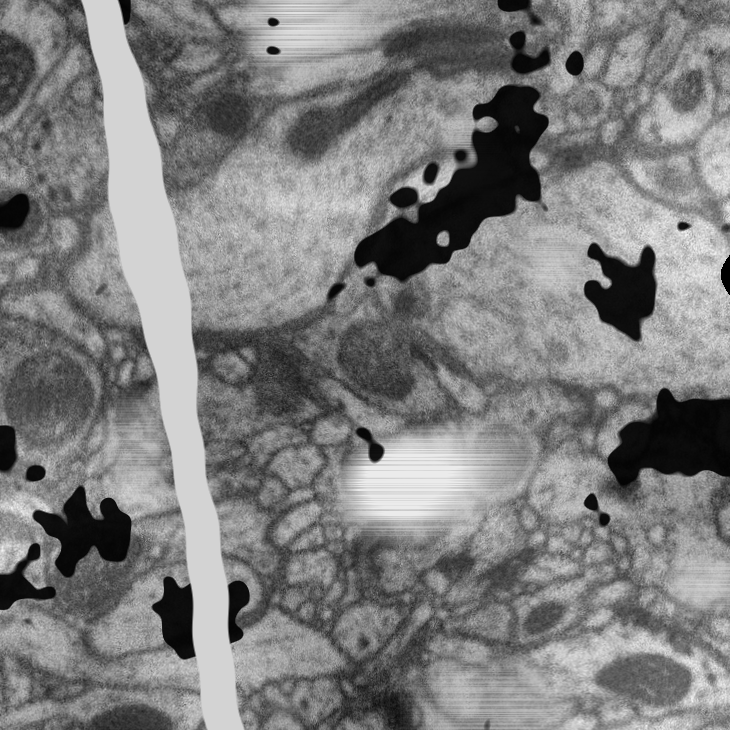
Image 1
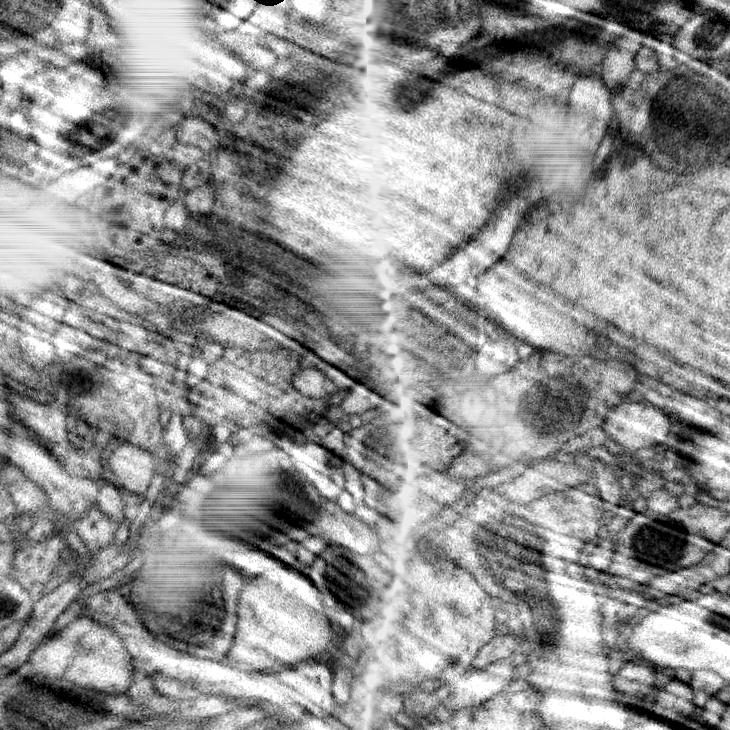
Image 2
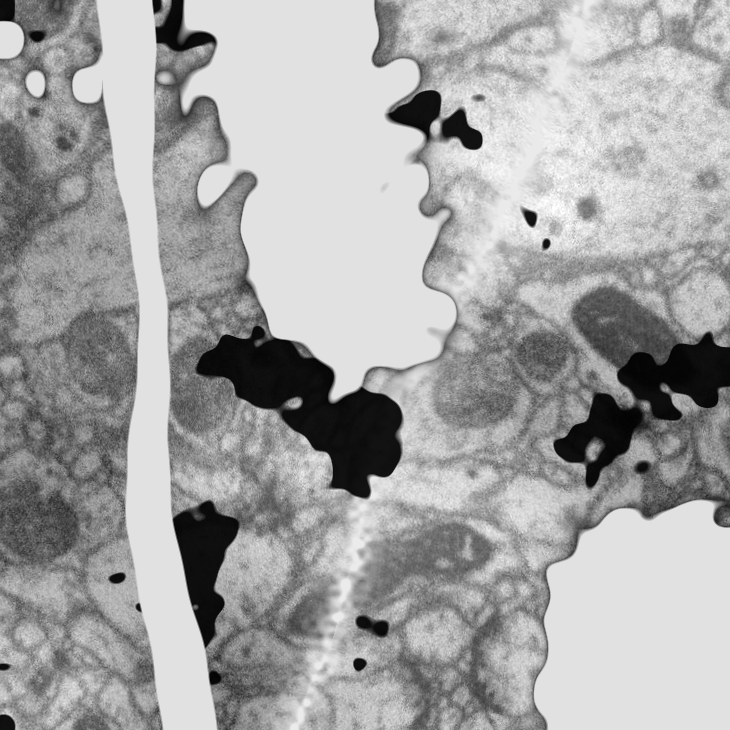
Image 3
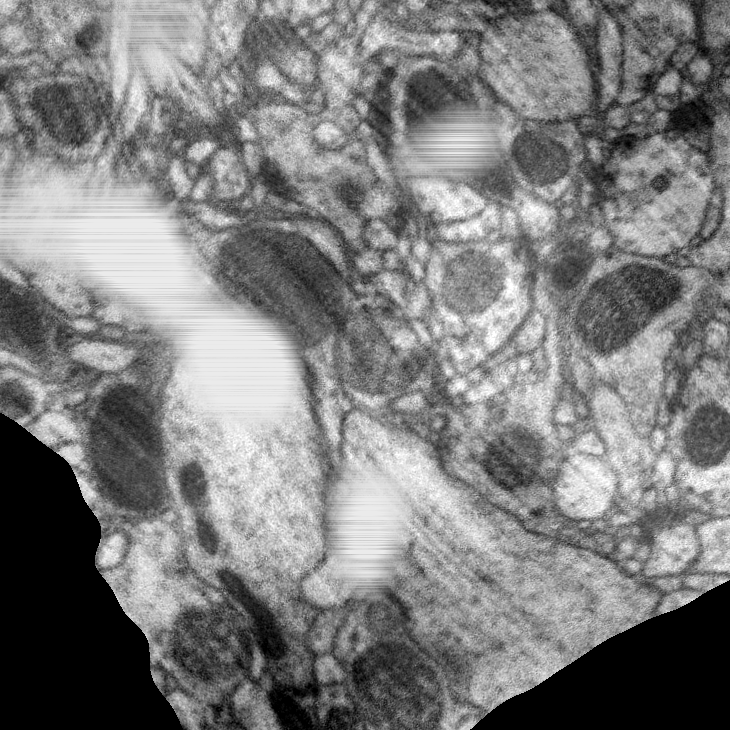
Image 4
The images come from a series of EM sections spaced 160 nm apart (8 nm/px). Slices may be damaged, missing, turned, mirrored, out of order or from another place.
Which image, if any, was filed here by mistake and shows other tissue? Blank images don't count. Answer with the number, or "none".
none

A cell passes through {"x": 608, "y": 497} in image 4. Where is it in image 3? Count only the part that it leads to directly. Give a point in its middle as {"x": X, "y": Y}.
{"x": 704, "y": 303}

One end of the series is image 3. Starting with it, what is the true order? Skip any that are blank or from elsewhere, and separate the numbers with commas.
3, 1, 2, 4

